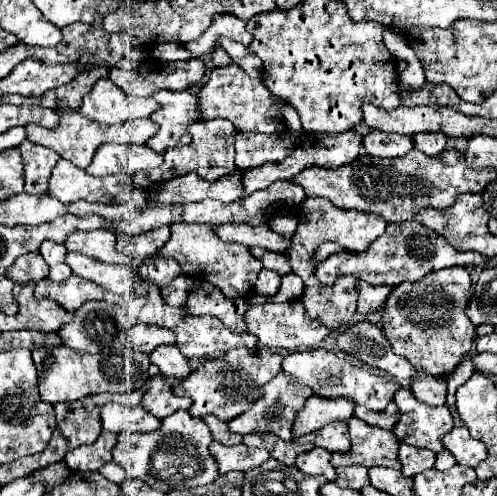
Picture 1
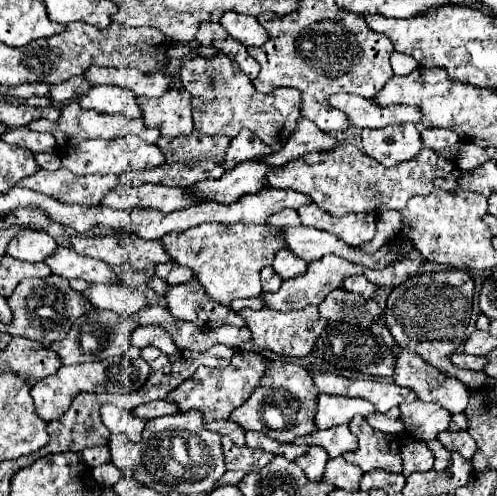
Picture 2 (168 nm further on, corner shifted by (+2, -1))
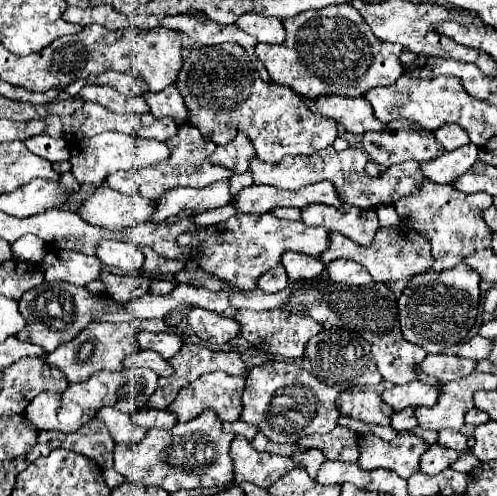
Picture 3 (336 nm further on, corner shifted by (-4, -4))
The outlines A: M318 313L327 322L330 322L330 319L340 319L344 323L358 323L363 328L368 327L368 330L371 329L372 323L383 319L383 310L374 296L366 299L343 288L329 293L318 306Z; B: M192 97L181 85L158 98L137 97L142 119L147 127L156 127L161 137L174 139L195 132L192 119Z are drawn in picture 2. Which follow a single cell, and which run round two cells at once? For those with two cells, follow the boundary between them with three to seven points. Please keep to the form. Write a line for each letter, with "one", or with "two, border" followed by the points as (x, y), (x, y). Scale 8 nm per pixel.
A: one
B: one

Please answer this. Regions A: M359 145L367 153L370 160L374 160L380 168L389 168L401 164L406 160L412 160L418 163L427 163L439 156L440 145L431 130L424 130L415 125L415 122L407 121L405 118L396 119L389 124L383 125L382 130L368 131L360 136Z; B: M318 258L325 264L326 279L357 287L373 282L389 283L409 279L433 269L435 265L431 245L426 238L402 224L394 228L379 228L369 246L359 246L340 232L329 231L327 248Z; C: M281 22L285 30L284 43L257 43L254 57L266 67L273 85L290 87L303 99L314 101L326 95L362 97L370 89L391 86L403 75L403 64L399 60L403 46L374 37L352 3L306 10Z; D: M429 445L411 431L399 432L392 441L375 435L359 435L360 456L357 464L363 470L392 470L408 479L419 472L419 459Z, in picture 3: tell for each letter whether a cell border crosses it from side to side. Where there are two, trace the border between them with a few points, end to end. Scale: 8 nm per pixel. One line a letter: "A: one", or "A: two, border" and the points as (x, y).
A: one
B: two, border (325, 265), (338, 258), (353, 259), (367, 271), (373, 281)
C: one
D: one

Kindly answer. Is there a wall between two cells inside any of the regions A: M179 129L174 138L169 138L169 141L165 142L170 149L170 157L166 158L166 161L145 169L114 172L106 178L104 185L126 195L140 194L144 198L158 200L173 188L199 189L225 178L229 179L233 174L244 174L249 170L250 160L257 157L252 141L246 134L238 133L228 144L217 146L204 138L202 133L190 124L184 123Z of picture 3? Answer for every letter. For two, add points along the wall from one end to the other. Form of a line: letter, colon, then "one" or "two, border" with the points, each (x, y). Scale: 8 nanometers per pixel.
A: two, border (217, 146), (209, 156), (209, 159), (214, 164), (227, 167), (233, 173)

